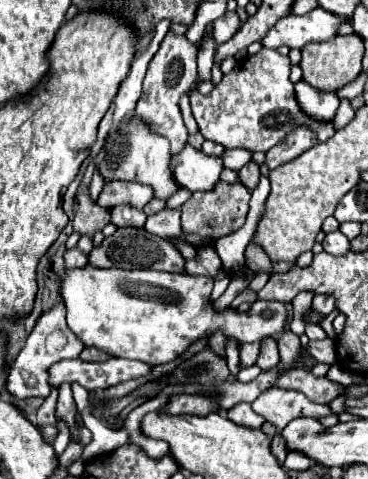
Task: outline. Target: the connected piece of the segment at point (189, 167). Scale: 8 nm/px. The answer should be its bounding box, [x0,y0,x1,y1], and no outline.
[170,144,222,192]

